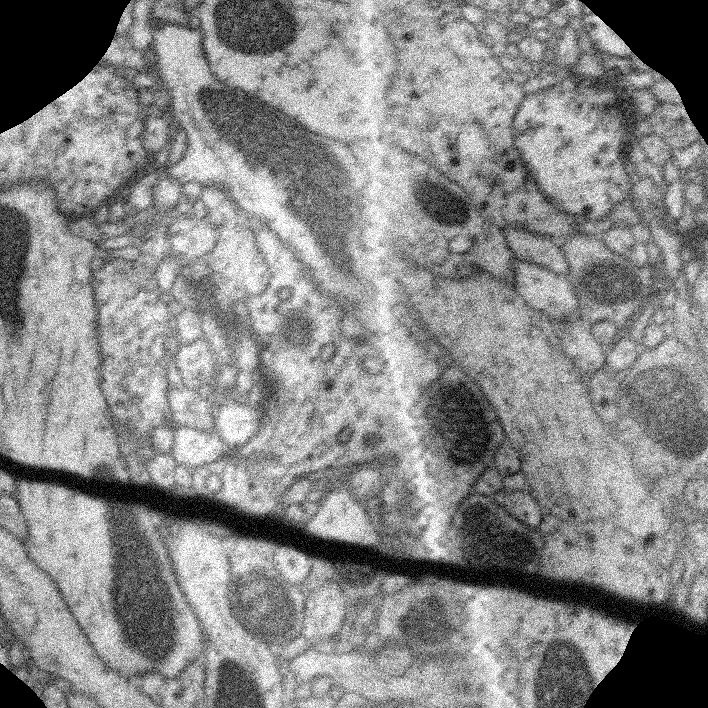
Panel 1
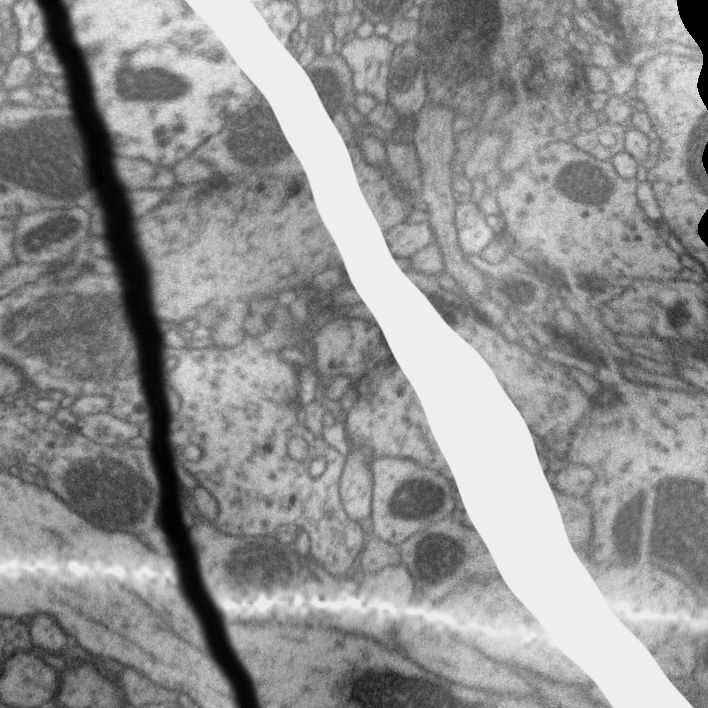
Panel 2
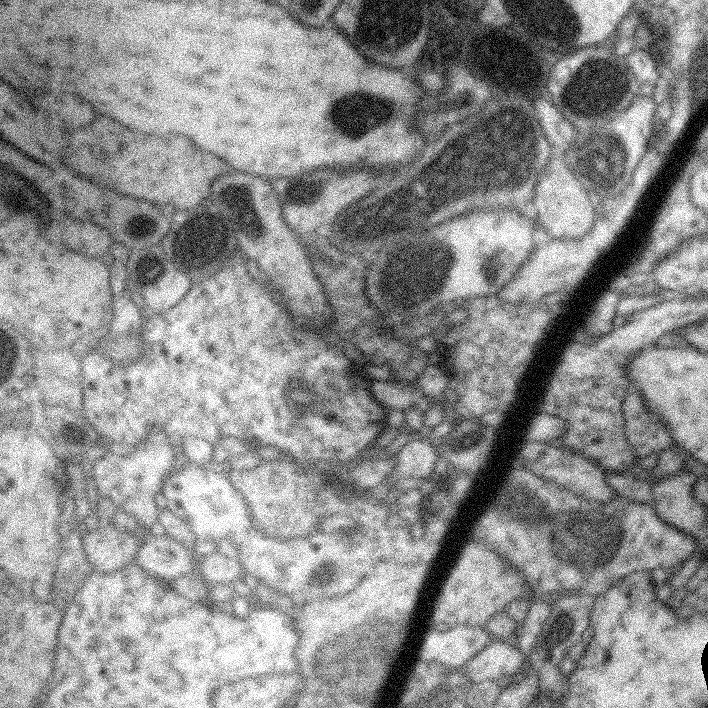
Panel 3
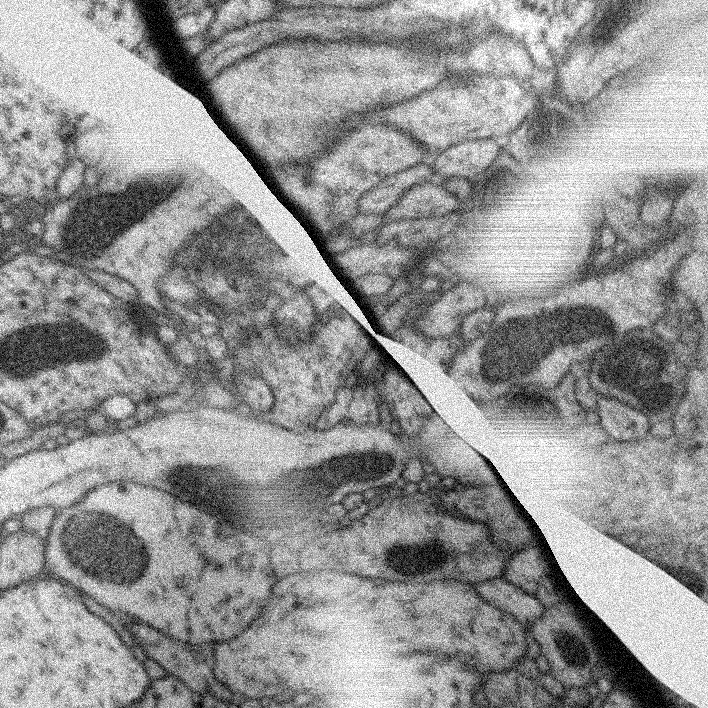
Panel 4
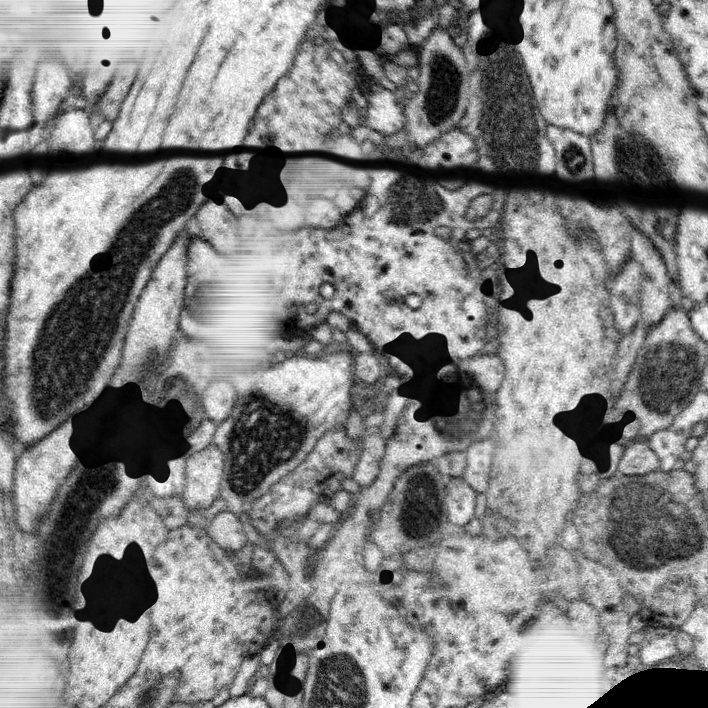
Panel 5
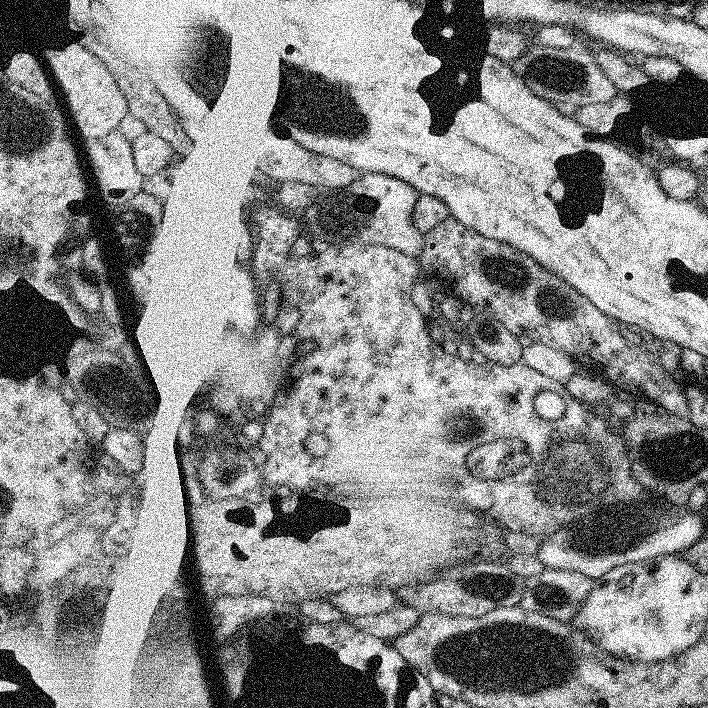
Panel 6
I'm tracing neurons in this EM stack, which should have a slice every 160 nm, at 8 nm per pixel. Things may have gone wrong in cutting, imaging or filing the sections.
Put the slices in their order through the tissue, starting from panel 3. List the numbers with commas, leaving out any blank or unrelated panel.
3, 2, 6, 5, 1, 4

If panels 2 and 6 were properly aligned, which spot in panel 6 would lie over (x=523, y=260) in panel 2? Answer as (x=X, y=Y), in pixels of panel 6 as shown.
(x=75, y=414)

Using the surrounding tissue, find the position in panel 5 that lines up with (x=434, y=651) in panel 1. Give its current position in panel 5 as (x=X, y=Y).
(x=273, y=554)

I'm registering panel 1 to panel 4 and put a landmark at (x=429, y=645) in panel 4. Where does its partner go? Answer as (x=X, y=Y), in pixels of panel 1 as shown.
(x=537, y=164)

